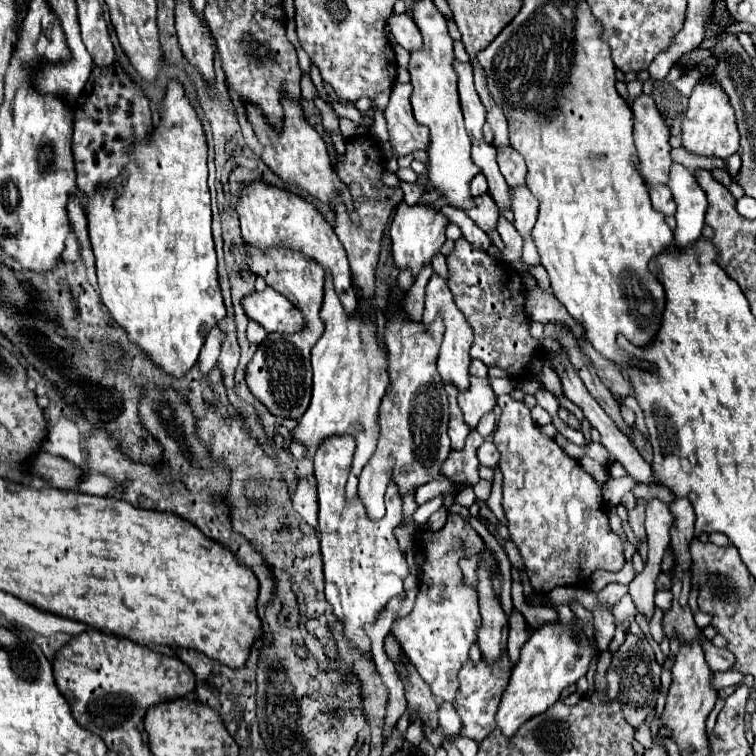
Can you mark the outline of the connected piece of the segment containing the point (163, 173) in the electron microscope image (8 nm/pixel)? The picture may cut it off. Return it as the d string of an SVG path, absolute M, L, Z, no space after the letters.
M171 82L167 86L165 104L163 104L163 112L161 112L161 124L149 134L149 144L137 146L131 152L131 162L127 164L127 172L123 176L119 176L109 186L109 190L93 194L93 196L83 196L83 206L85 206L85 212L87 212L87 220L89 220L89 238L91 238L91 246L93 246L93 252L95 252L97 280L99 280L99 292L101 292L103 304L109 308L113 320L125 330L131 344L141 348L149 356L149 360L157 368L167 372L169 376L183 378L195 366L197 356L199 356L199 352L205 344L207 334L225 320L227 312L225 312L225 304L223 304L221 286L219 286L219 280L217 280L215 244L213 244L213 236L211 236L211 202L209 202L209 188L207 188L207 142L205 142L205 132L203 132L203 126L201 126L201 122L199 122L199 118L193 110L193 106L185 98L185 92L183 92L181 84Z

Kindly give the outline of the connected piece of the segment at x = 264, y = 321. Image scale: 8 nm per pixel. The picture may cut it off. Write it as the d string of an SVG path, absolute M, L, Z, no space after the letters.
M273 288L263 292L247 294L243 300L243 310L249 320L261 324L267 332L299 332L303 330L301 312Z

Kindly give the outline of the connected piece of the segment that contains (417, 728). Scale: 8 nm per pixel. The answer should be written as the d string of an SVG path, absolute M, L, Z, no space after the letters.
M422 722L412 723L409 728L407 728L407 740L411 742L411 744L419 744L421 742L421 738L424 738L424 724Z

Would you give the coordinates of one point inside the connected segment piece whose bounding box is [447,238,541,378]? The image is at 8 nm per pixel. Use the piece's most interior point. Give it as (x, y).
(491, 297)

